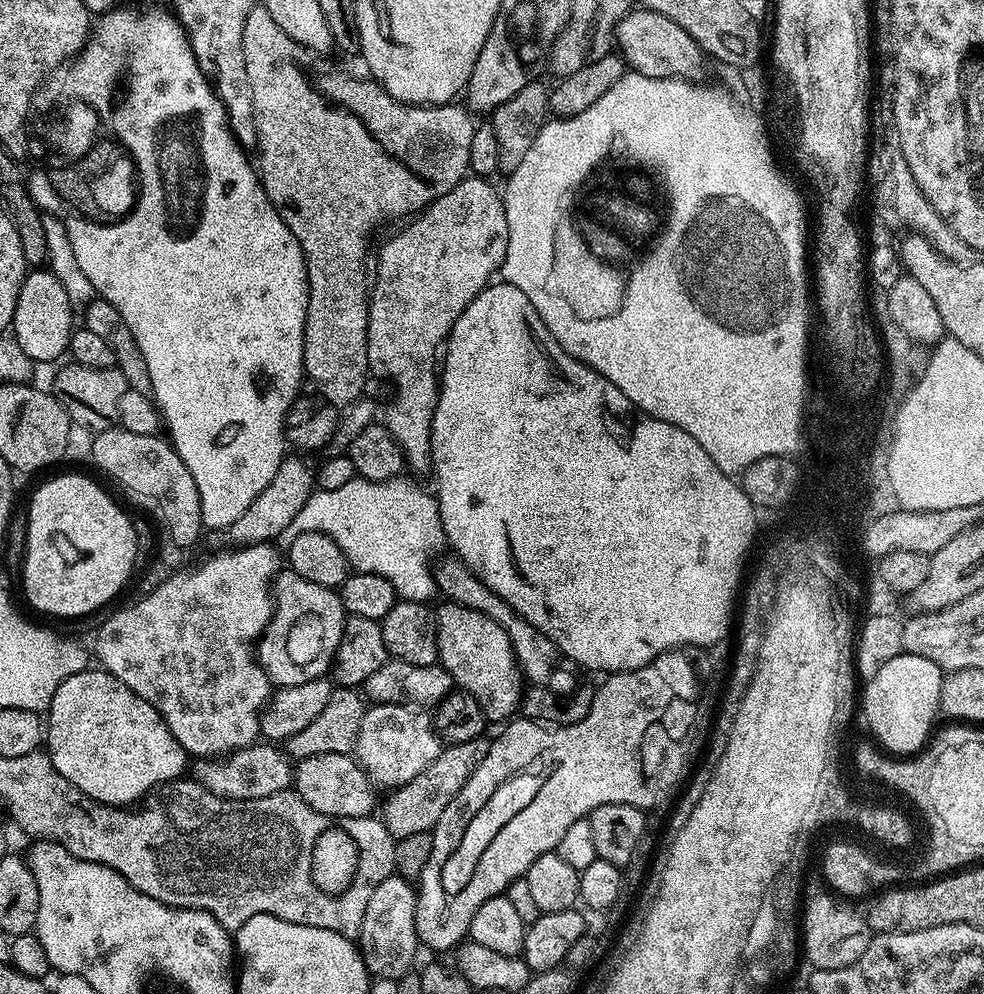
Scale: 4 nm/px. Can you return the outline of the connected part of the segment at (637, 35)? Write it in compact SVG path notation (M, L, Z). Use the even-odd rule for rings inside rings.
M637 7L638 10L630 10L620 20L614 33L614 44L617 44L619 55L635 71L644 76L658 78L659 80L690 80L699 81L704 72L704 60L706 53L700 44L678 26L678 22L670 22L657 12L651 12L649 8Z

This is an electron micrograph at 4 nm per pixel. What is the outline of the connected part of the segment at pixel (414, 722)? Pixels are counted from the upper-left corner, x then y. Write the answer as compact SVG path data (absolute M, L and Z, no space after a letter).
M373 703L362 718L354 749L354 759L363 768L373 785L395 790L418 778L434 758L438 758L442 741L427 711L407 704Z

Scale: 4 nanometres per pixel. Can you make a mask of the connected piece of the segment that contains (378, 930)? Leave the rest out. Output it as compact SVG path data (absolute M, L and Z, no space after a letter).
M399 874L386 877L370 894L370 902L366 906L366 918L362 918L362 930L358 937L358 947L363 955L364 964L369 973L376 978L399 978L413 967L412 959L418 948L418 928L416 932L416 892L409 881Z

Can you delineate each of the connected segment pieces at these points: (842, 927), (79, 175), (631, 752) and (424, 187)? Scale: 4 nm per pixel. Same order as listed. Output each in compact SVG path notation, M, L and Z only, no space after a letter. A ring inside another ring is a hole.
M835 895L816 896L802 908L802 952L808 955L813 969L825 968L834 970L842 966L850 966L866 954L873 938L873 931L868 927L867 919L851 908L851 903L837 898Z
M101 142L93 145L85 158L73 163L76 165L53 172L52 182L63 199L72 202L81 215L95 220L117 220L135 207L139 195L138 169L135 160L119 143Z
M641 668L633 672L615 673L609 675L605 680L608 681L600 689L595 689L592 709L588 711L588 716L582 718L578 723L553 729L554 732L550 734L551 729L543 721L518 716L511 719L495 739L491 739L485 758L478 767L474 768L474 773L470 774L465 785L454 796L453 801L442 810L441 817L432 827L430 854L419 874L421 881L438 882L440 880L441 870L446 860L457 850L472 817L488 801L498 785L515 773L523 771L527 765L525 764L526 758L548 751L552 741L556 744L564 744L556 769L545 775L544 785L538 794L531 799L530 804L524 810L515 814L514 818L511 818L510 822L498 831L478 861L478 865L480 868L484 868L484 872L496 872L496 876L492 876L492 884L496 884L496 888L500 888L500 884L504 884L508 888L513 881L527 877L530 866L534 866L534 862L538 862L538 858L542 858L542 854L557 851L563 836L566 835L566 830L570 830L570 826L574 826L574 822L585 819L588 813L594 811L598 806L629 804L635 808L651 810L655 804L660 804L666 799L665 793L661 790L648 792L648 787L644 784L644 776L640 776L640 763L636 760L636 744L640 744L640 732L644 732L644 728L648 728L651 720L656 720L660 708L664 708L664 700L668 700L668 688L664 688L664 680L660 680L660 676L656 676L656 672L643 672Z
M257 6L250 10L246 18L246 30L242 30L242 50L246 58L246 78L250 78L250 95L254 98L254 122L256 123L256 143L258 153L260 152L260 164L258 160L258 175L264 185L266 194L270 202L278 210L278 214L290 226L290 234L298 238L302 246L304 261L308 267L308 313L306 314L306 326L304 332L320 332L320 336L368 336L368 302L370 299L370 272L364 269L364 263L368 260L368 239L372 236L372 231L379 226L383 220L392 220L395 216L408 216L419 214L432 203L434 199L434 189L427 180L414 174L414 170L407 168L402 161L390 155L384 147L376 141L368 125L360 120L359 117L349 112L343 106L337 106L329 102L324 93L315 83L308 81L308 76L296 65L296 56L292 39L284 33L282 26L274 22L270 16L270 10L262 6Z

